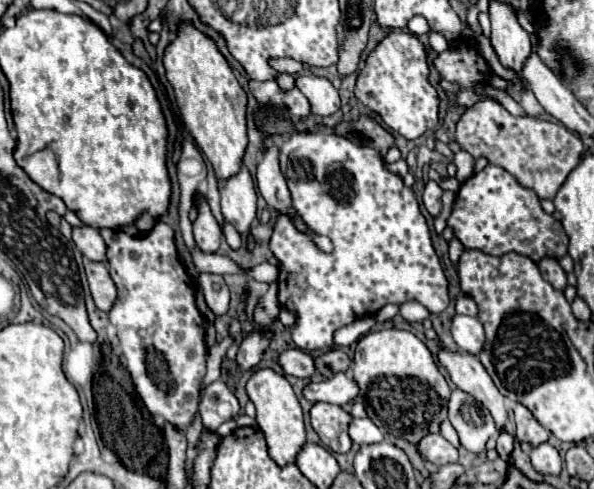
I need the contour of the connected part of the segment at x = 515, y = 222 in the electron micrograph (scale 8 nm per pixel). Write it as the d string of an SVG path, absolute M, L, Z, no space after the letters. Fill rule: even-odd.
M487 164L479 174L473 174L457 192L453 212L447 222L465 248L477 248L485 254L501 256L517 252L539 262L543 256L563 258L569 238L559 220L549 216L533 190L523 188L509 172Z

